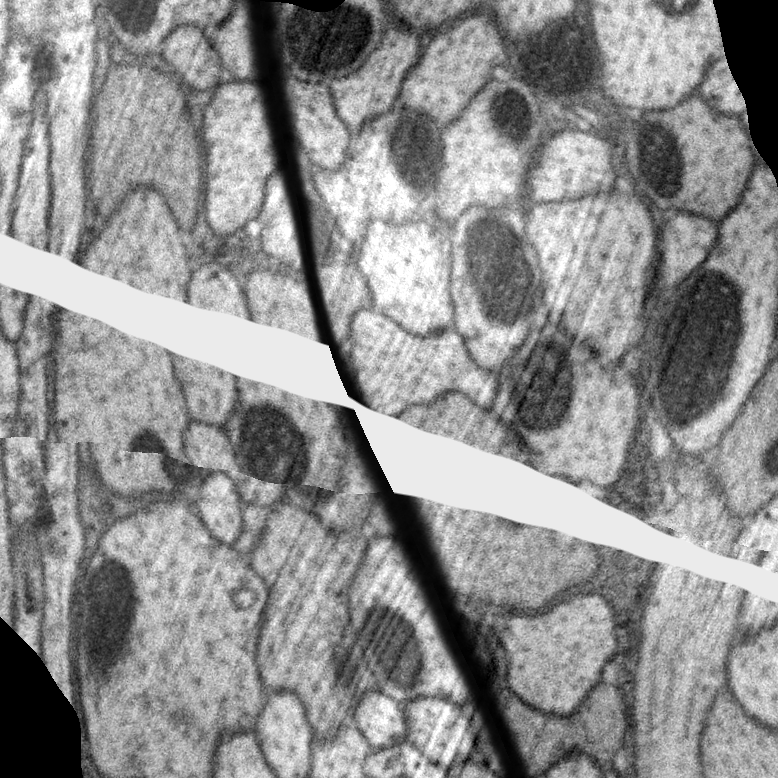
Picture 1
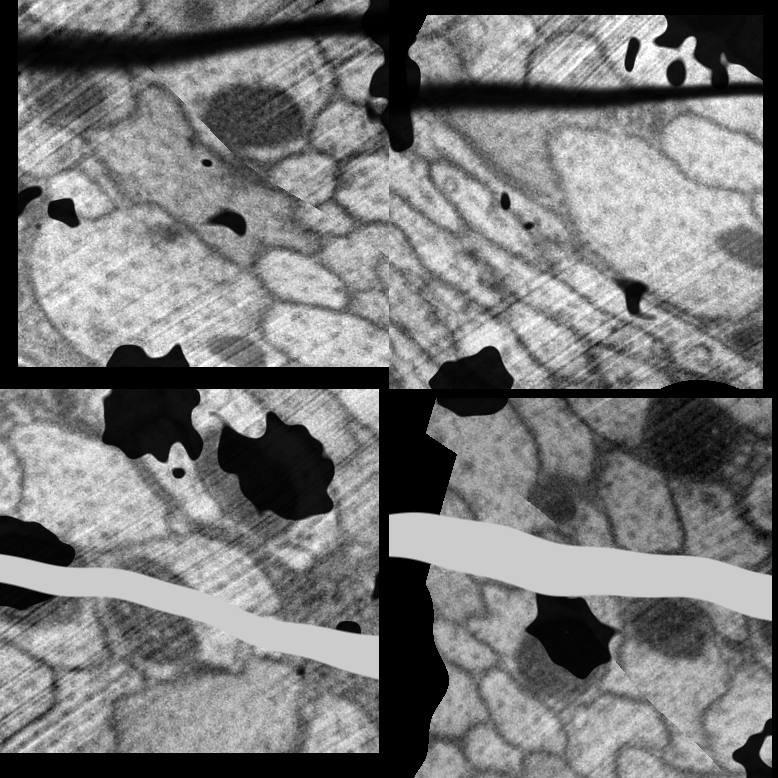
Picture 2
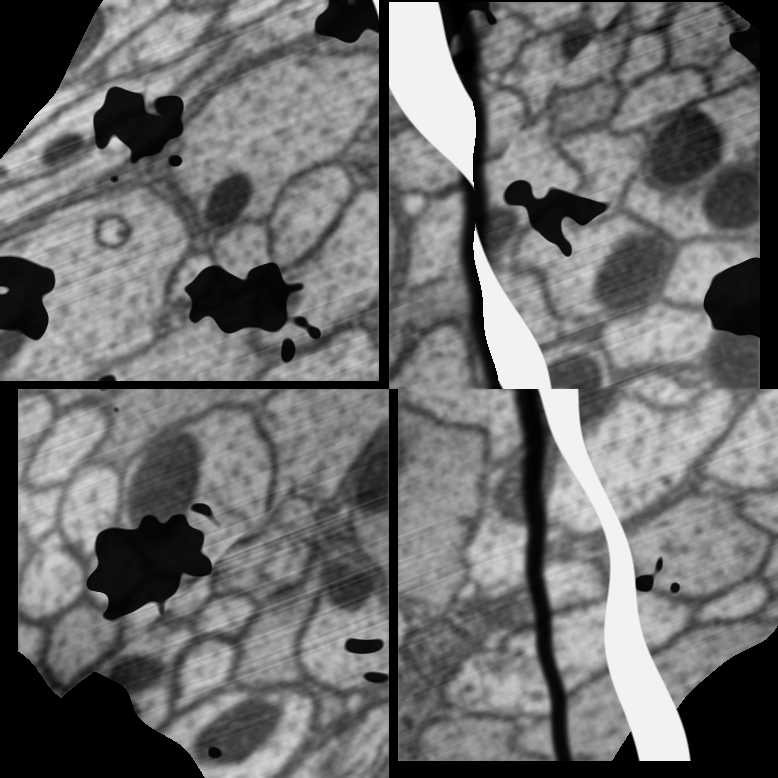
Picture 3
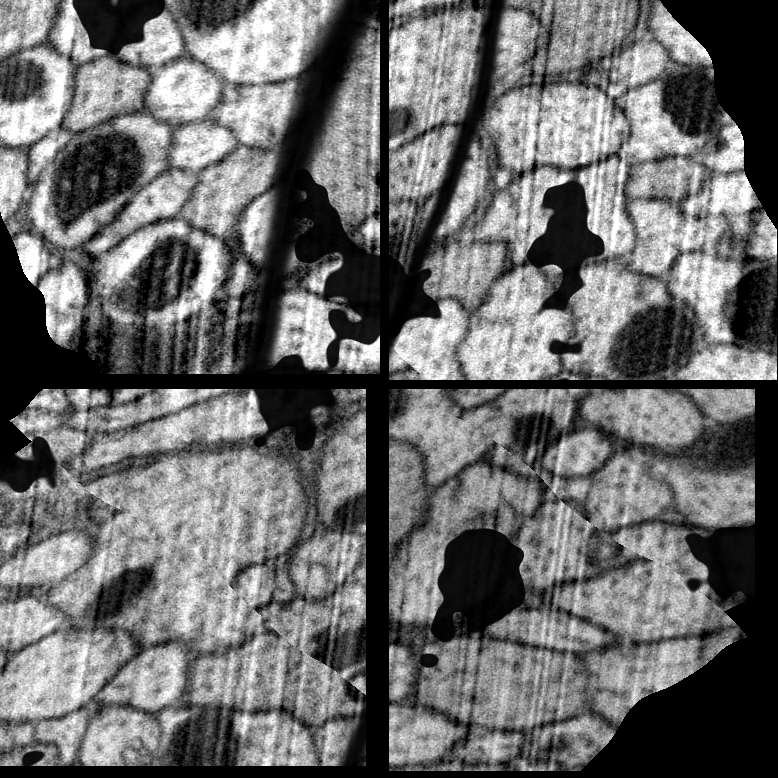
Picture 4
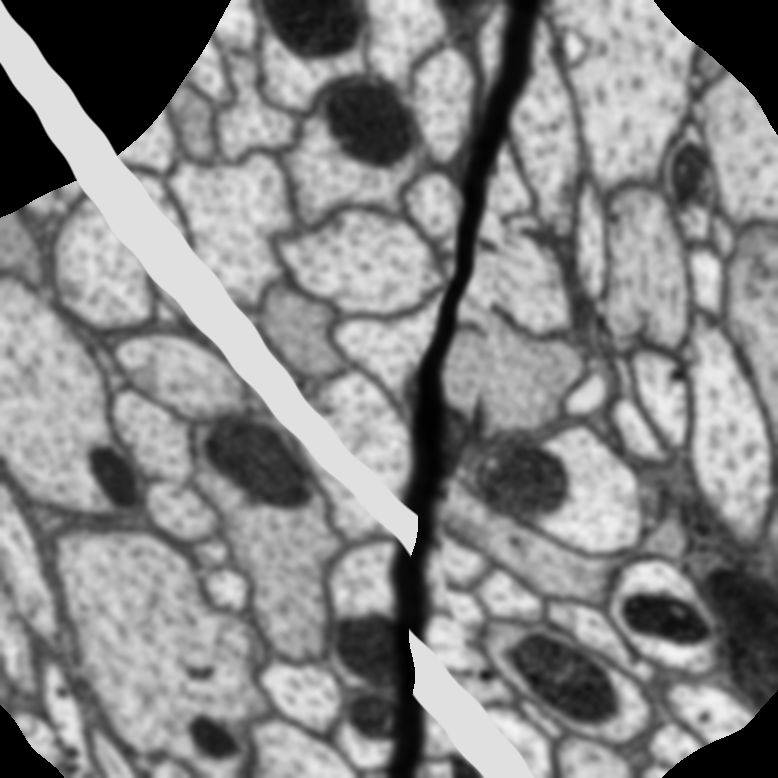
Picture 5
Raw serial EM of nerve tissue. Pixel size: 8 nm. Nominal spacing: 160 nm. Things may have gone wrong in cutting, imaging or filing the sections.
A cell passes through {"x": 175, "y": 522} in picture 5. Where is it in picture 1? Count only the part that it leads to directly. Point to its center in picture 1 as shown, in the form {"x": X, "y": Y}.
{"x": 207, "y": 444}

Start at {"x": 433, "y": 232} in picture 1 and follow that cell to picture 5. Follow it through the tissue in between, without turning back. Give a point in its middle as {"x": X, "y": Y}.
{"x": 367, "y": 261}

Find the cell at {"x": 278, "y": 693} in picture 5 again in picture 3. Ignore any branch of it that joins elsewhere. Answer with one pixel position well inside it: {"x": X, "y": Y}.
{"x": 73, "y": 438}

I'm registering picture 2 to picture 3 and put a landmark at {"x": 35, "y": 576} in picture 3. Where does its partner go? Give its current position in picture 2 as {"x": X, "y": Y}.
{"x": 359, "y": 209}

